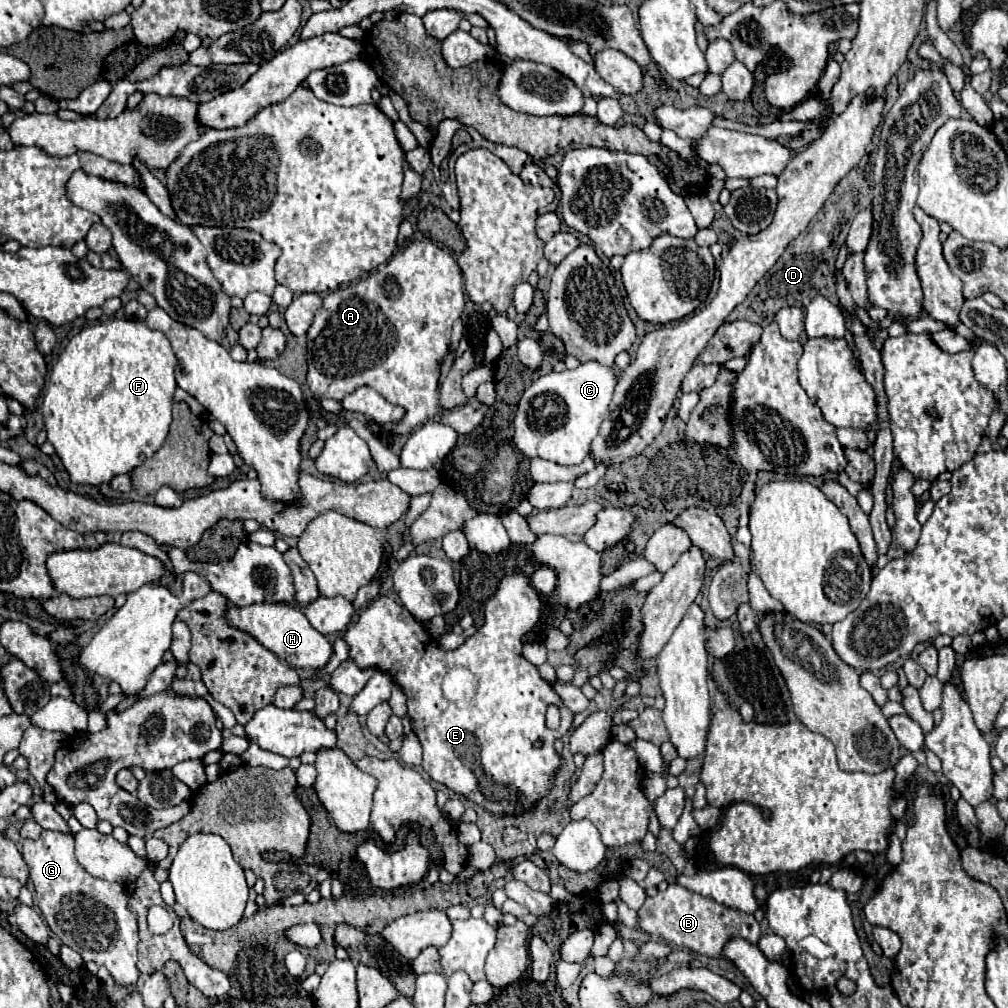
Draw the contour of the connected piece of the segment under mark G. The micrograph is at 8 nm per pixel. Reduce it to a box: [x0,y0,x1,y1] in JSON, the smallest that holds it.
[23,830,137,988]

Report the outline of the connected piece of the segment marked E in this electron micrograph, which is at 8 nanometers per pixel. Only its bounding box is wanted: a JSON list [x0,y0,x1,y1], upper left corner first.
[345,574,573,816]

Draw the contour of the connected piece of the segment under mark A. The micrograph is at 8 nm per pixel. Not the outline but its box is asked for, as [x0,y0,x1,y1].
[307,240,463,434]

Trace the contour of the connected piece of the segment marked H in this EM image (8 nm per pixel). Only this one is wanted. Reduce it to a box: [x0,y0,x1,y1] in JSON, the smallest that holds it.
[225,602,333,668]

